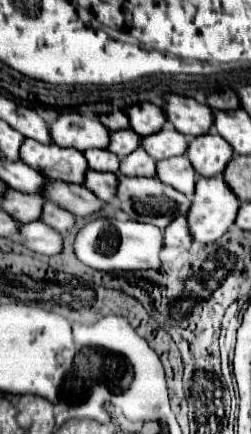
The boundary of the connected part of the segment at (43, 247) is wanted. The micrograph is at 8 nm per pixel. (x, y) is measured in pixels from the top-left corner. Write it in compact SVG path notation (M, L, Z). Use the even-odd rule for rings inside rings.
M40 220L32 224L20 224L20 242L28 250L46 256L54 256L62 250L62 236Z

